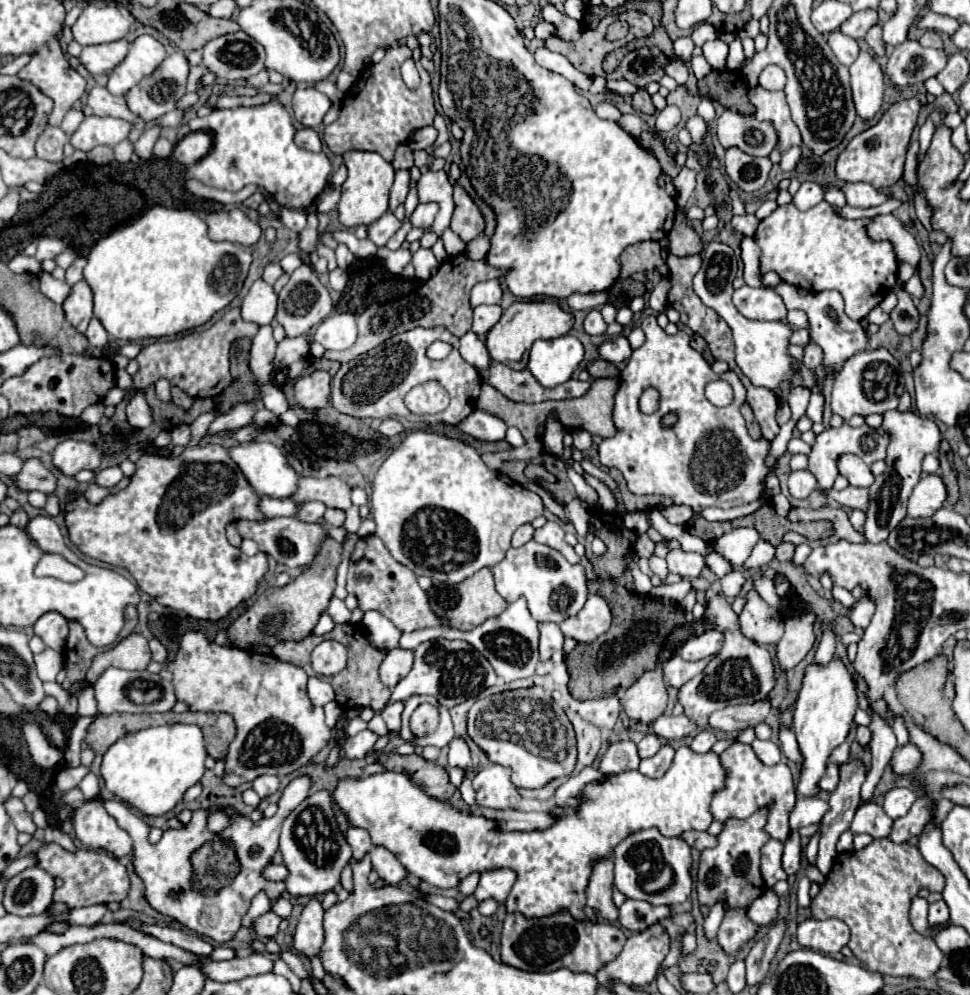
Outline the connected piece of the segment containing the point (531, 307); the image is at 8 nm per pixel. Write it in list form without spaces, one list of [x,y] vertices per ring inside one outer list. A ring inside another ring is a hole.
[[[515,301],[503,311],[497,325],[487,333],[485,347],[493,361],[499,361],[499,363],[513,361],[513,363],[519,363],[521,369],[525,369],[531,345],[537,339],[557,339],[565,335],[573,327],[573,321],[575,321],[573,315],[565,313],[555,301],[531,301],[531,303]]]

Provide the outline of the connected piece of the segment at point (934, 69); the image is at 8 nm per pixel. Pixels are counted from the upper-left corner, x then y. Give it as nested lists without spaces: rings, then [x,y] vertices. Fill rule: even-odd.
[[[907,39],[893,49],[885,73],[895,87],[907,87],[935,77],[945,63],[947,53],[943,49],[923,47],[915,39]]]

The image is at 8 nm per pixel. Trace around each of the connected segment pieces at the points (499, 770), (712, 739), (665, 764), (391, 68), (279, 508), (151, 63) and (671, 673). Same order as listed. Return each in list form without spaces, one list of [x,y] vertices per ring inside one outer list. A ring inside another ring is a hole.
[[[485,765],[473,777],[477,805],[489,809],[519,809],[521,795],[509,779],[511,771],[501,765]]]
[[[703,729],[703,731],[699,731],[697,735],[695,735],[695,739],[693,739],[693,743],[691,743],[691,749],[695,751],[695,753],[707,753],[707,751],[711,751],[711,747],[717,743],[717,735],[711,731],[711,729]]]
[[[663,745],[653,757],[641,761],[639,771],[647,777],[661,777],[669,769],[669,765],[673,761],[673,755],[675,755],[675,749],[671,745]]]
[[[395,45],[389,47],[385,57],[379,63],[373,63],[365,73],[363,85],[355,85],[351,93],[345,95],[341,105],[341,115],[335,123],[325,127],[323,141],[333,153],[345,153],[349,149],[361,149],[361,151],[375,151],[383,155],[387,161],[393,159],[393,151],[399,143],[405,143],[411,135],[411,131],[419,127],[433,125],[433,119],[437,115],[435,101],[433,101],[433,87],[429,73],[425,67],[417,61],[417,69],[421,75],[419,89],[411,91],[403,79],[401,79],[401,63],[411,57],[411,49],[407,45]]]
[[[261,497],[259,499],[259,509],[267,515],[267,517],[275,517],[275,515],[287,515],[293,517],[297,511],[297,503],[293,503],[291,499],[273,499],[273,497]]]
[[[151,35],[137,37],[131,47],[129,55],[109,73],[107,89],[113,95],[125,95],[131,87],[135,87],[147,73],[151,73],[163,59],[165,47]]]
[[[675,653],[671,659],[667,659],[665,663],[661,663],[661,669],[663,669],[665,681],[667,681],[671,687],[677,687],[677,689],[679,689],[683,683],[687,683],[689,679],[693,679],[695,675],[699,675],[699,673],[707,667],[707,663],[709,663],[711,659],[713,659],[713,657],[705,657],[705,659],[701,659],[701,661],[691,663],[691,661],[681,659],[681,657]]]

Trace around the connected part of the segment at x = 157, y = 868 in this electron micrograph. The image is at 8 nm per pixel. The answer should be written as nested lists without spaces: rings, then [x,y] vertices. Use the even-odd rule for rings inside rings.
[[[297,777],[295,781],[291,781],[285,789],[283,789],[283,797],[279,799],[279,811],[277,815],[263,819],[259,823],[253,823],[251,819],[243,817],[241,813],[237,813],[233,807],[223,807],[221,811],[225,815],[229,815],[229,825],[219,833],[211,833],[207,829],[207,821],[213,809],[197,809],[193,811],[191,821],[185,827],[179,829],[167,829],[161,837],[159,843],[151,845],[147,841],[149,835],[149,827],[131,813],[131,809],[121,803],[121,801],[107,801],[103,797],[95,797],[95,801],[101,801],[107,809],[107,813],[113,819],[121,819],[121,821],[133,821],[133,823],[141,823],[141,835],[139,835],[139,843],[135,843],[135,857],[133,857],[133,867],[135,873],[141,877],[143,885],[145,885],[145,899],[149,901],[149,905],[159,911],[161,915],[173,917],[175,921],[179,921],[183,927],[199,933],[199,935],[207,935],[217,943],[227,943],[233,939],[233,935],[237,933],[237,929],[241,927],[241,917],[247,913],[253,897],[257,893],[267,893],[267,897],[271,901],[275,901],[283,891],[285,891],[285,883],[283,881],[271,881],[263,875],[263,869],[271,863],[273,855],[279,849],[279,833],[281,833],[281,825],[287,819],[287,815],[307,797],[307,791],[311,787],[311,779],[309,777]],[[217,837],[229,837],[235,843],[235,851],[239,855],[241,861],[241,871],[235,877],[235,881],[227,887],[223,887],[215,897],[203,897],[197,891],[191,889],[189,881],[191,881],[191,863],[189,863],[189,855],[199,849],[203,843],[217,839]]]

